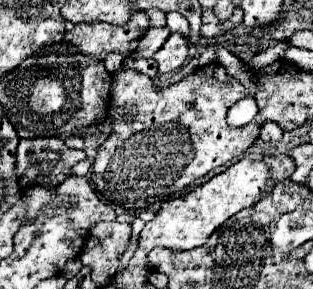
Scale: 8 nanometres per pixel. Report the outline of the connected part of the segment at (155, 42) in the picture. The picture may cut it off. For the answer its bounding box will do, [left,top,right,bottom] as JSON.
[135,26,171,58]

